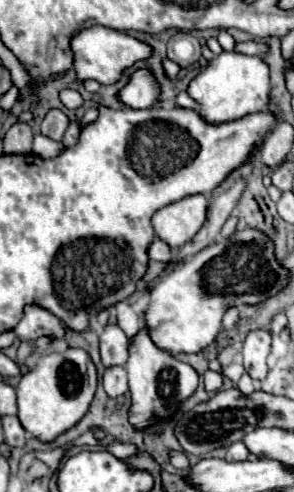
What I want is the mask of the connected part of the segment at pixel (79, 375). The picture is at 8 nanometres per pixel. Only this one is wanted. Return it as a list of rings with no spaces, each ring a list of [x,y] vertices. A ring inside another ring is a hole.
[[[65,349],[63,353],[45,355],[29,373],[21,377],[17,385],[17,417],[27,433],[43,443],[49,443],[83,419],[93,401],[95,387],[97,371],[91,357],[83,349]]]

